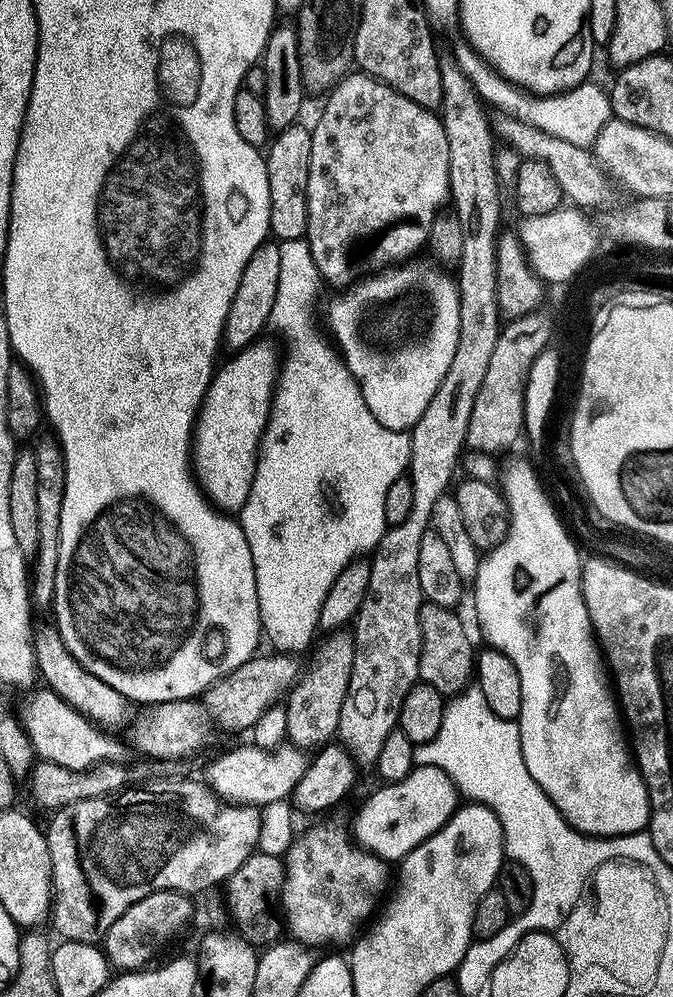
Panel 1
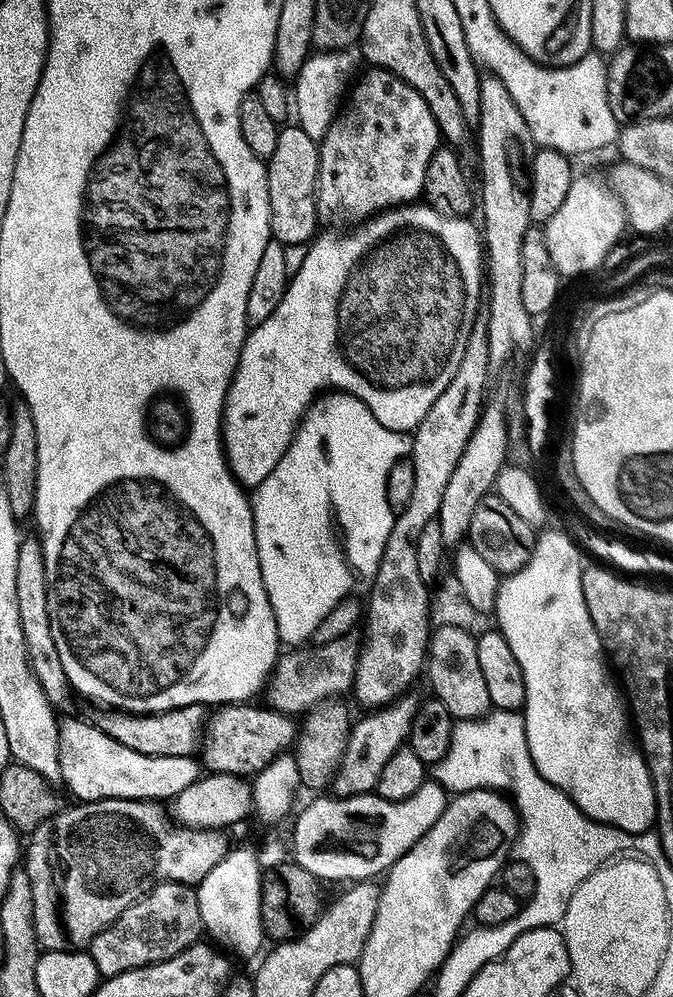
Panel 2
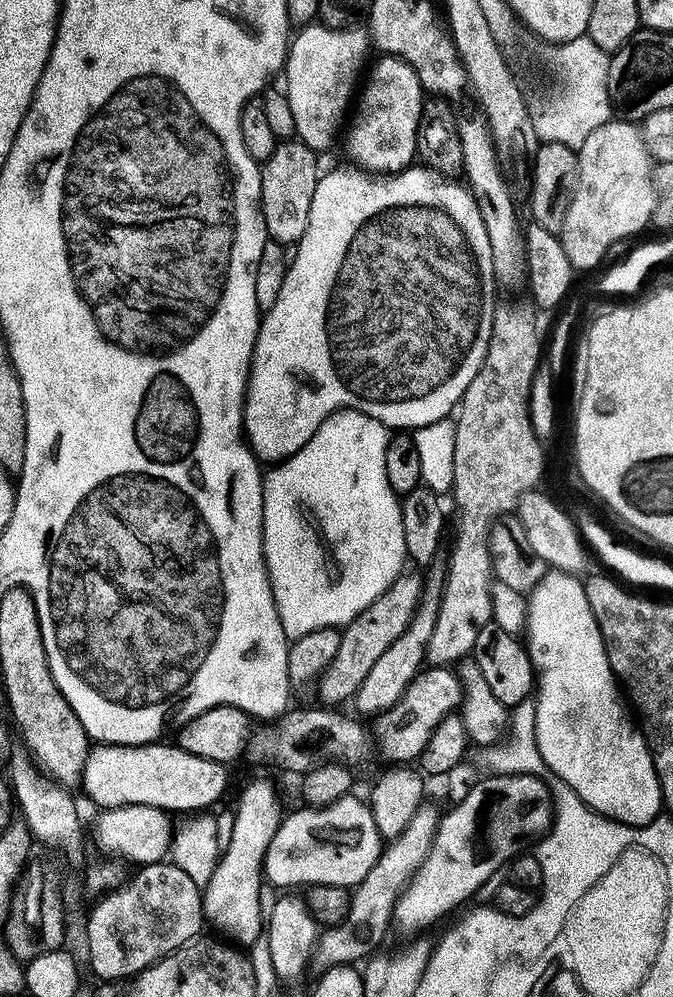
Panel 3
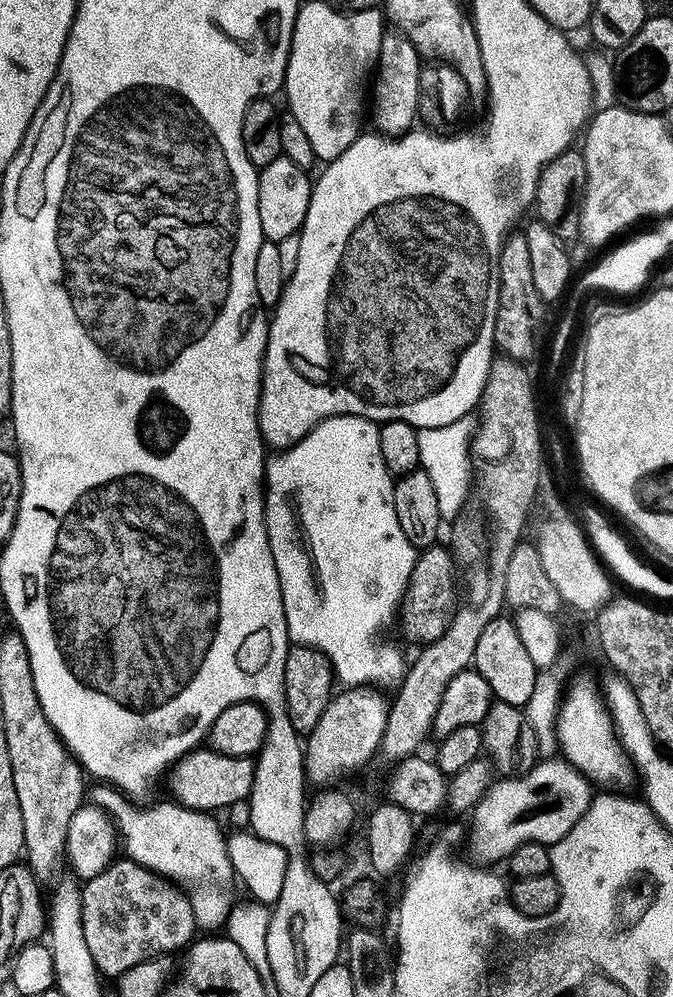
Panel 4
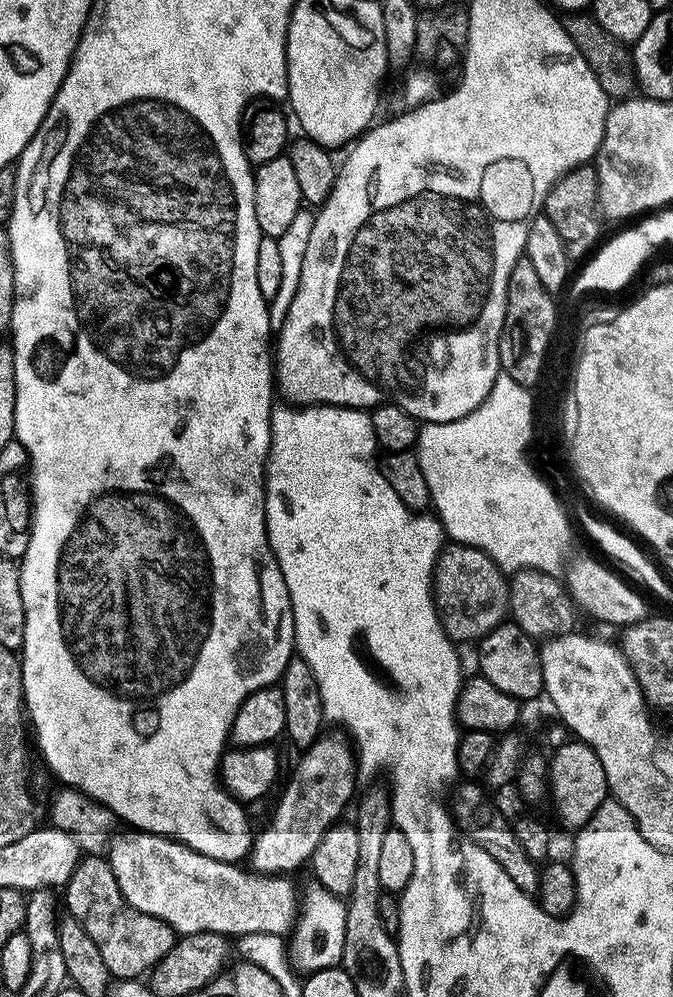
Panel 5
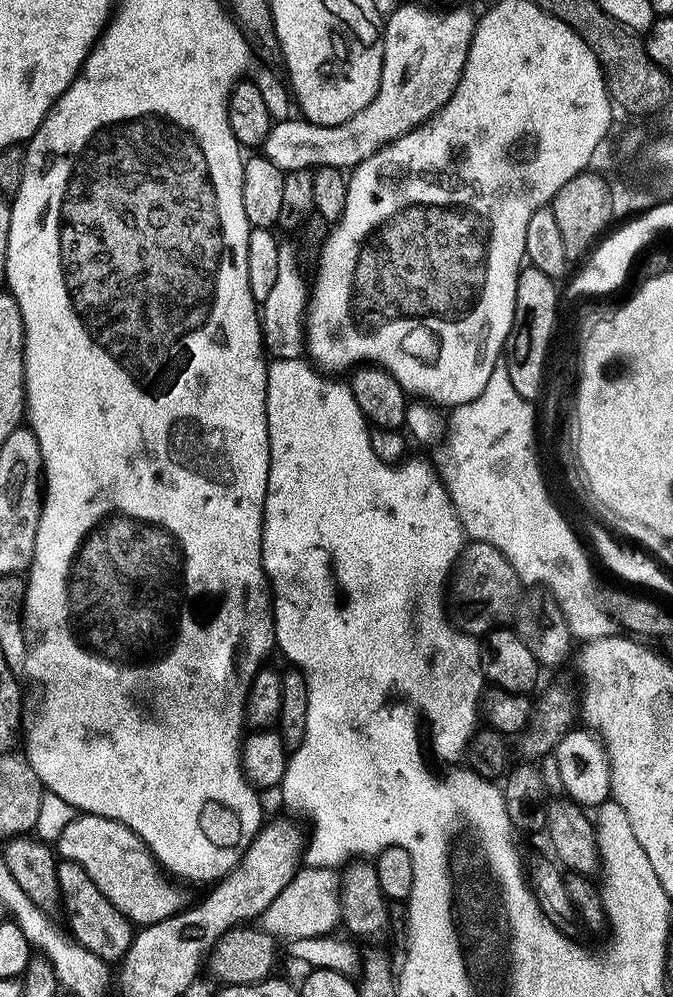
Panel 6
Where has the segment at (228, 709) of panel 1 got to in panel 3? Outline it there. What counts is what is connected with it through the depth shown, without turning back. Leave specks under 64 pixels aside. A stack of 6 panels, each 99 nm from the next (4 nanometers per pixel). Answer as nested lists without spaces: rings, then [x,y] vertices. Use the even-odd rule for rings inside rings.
[[[400,575],[377,600],[370,602],[370,606],[358,614],[358,618],[344,625],[337,654],[314,684],[321,705],[340,706],[343,700],[351,701],[362,686],[366,674],[370,674],[374,662],[378,662],[378,658],[382,658],[382,654],[386,654],[386,650],[390,650],[393,642],[406,630],[420,605],[424,590],[424,581],[419,575],[408,575]]]

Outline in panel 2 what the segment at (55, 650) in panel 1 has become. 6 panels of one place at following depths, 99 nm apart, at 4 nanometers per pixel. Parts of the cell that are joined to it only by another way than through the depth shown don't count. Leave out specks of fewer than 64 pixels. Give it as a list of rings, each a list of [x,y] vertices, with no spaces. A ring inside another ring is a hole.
[[[202,704],[175,708],[159,714],[137,714],[119,710],[104,710],[101,713],[94,720],[97,728],[114,738],[114,742],[122,742],[122,746],[130,746],[130,750],[138,750],[138,754],[147,756],[192,756],[201,743],[206,727],[206,708]]]

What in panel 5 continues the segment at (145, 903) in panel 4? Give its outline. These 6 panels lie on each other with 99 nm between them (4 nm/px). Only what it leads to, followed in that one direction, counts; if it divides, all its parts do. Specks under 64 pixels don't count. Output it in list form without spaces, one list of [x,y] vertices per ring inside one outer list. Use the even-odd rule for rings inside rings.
[[[85,855],[63,892],[64,900],[68,903],[67,915],[74,917],[82,930],[90,934],[90,942],[98,946],[98,951],[102,953],[102,962],[106,962],[109,977],[116,980],[143,977],[151,973],[154,965],[176,945],[178,935],[170,925],[127,904],[114,870],[103,855]]]

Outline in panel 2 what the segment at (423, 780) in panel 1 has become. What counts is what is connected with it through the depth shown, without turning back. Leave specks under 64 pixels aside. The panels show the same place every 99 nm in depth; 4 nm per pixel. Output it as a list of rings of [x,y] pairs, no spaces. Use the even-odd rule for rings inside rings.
[[[426,780],[410,798],[401,800],[383,800],[375,794],[363,796],[345,796],[332,800],[316,800],[300,812],[296,825],[292,828],[290,839],[290,856],[298,866],[310,870],[321,882],[328,880],[348,880],[344,882],[368,882],[381,874],[387,873],[402,854],[410,851],[424,837],[434,822],[441,817],[448,801],[447,789],[439,781]]]

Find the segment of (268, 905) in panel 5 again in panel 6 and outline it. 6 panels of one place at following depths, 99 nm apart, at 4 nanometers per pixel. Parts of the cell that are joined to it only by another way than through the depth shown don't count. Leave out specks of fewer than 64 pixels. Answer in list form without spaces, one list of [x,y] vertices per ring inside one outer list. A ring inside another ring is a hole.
[[[92,813],[75,815],[59,835],[56,841],[56,852],[61,859],[74,861],[75,864],[82,866],[86,874],[90,875],[91,881],[98,886],[98,890],[101,890],[107,900],[133,925],[144,927],[154,922],[164,921],[181,911],[183,907],[181,892],[164,880],[166,878],[158,871],[155,855],[149,851],[148,846],[141,841],[136,832],[116,819]],[[308,865],[298,868],[285,890],[259,917],[259,927],[286,942],[329,935],[341,923],[339,885],[340,877],[335,869]]]

